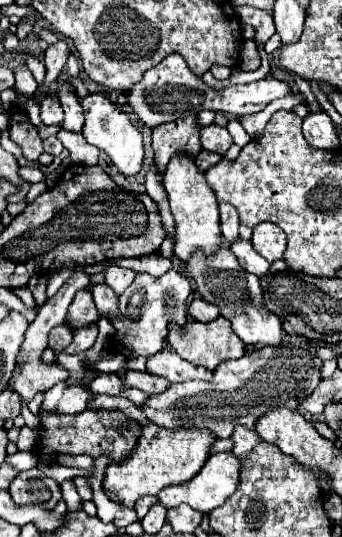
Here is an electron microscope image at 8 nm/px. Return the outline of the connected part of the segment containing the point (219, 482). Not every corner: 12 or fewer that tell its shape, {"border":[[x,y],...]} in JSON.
{"border":[[211,454],[203,470],[158,494],[165,508],[209,514],[235,492],[239,460]]}

